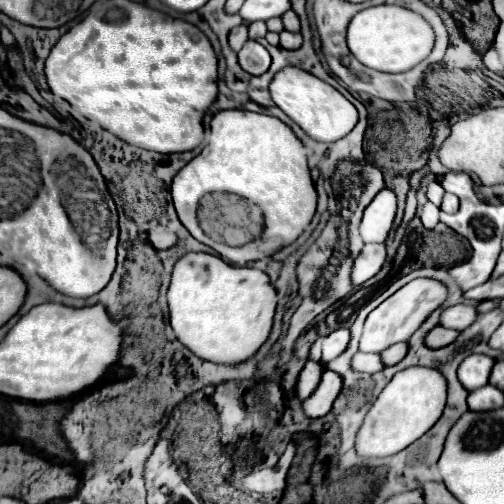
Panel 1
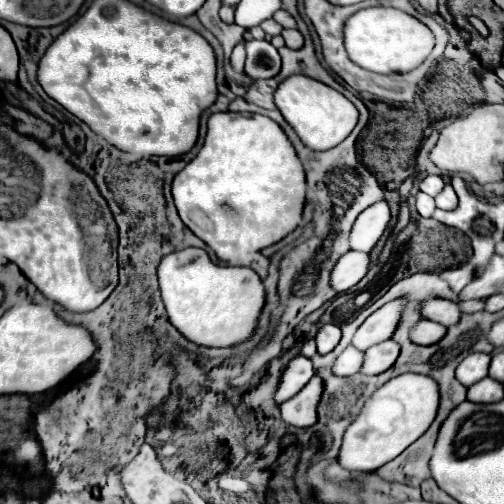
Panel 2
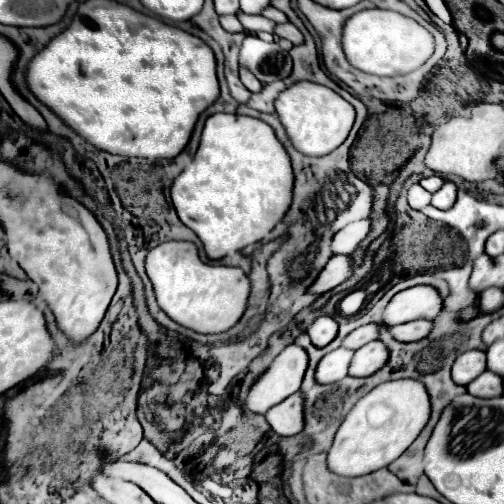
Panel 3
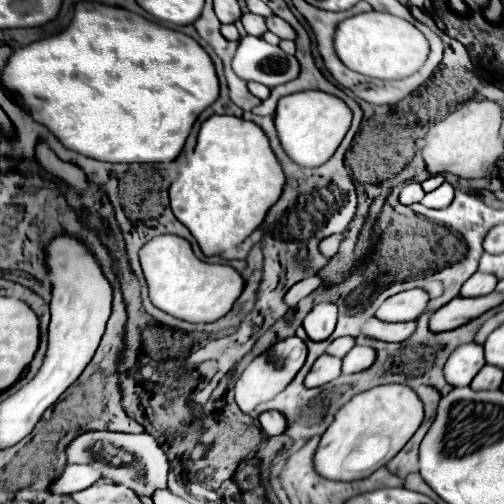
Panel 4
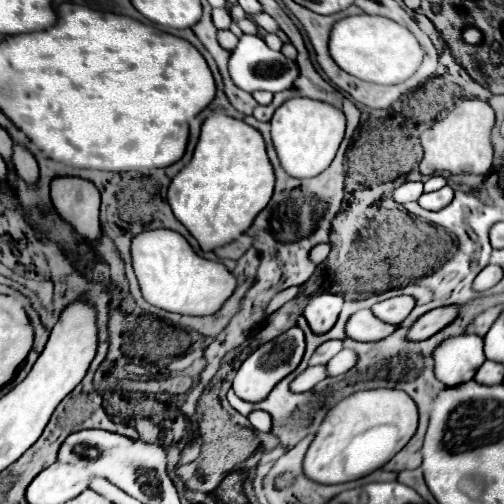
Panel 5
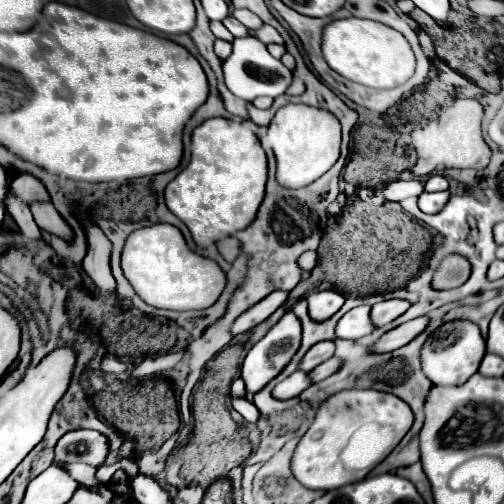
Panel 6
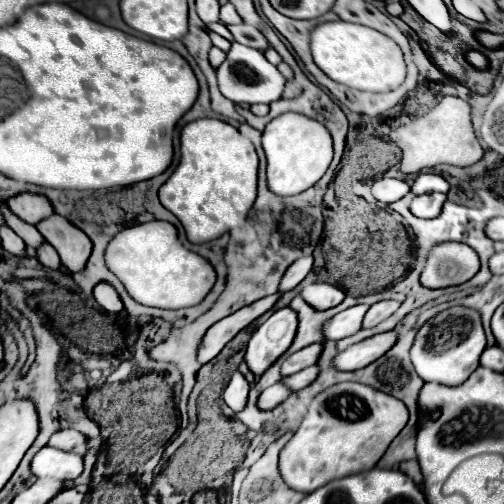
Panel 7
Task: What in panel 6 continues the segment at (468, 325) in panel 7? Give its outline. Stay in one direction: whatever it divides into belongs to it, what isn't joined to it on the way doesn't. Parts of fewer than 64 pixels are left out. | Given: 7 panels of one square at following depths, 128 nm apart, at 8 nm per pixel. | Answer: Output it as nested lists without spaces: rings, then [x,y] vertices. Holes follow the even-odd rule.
[[[470,320],[444,322],[434,330],[420,348],[420,362],[424,376],[436,386],[458,386],[464,384],[480,366],[480,360],[486,354],[486,342],[480,334],[480,328]]]

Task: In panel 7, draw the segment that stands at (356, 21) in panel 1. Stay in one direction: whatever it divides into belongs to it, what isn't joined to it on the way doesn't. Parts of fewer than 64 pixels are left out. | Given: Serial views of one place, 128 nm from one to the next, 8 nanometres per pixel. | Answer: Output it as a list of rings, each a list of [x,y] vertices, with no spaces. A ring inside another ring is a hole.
[[[324,22],[310,32],[310,52],[316,66],[334,82],[364,92],[390,92],[404,82],[402,50],[388,36],[350,22]]]

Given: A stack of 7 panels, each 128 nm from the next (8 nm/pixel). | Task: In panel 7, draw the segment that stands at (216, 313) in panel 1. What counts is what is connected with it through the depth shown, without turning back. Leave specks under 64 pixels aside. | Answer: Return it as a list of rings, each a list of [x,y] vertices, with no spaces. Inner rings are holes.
[[[152,220],[118,232],[106,246],[108,270],[126,286],[126,292],[144,306],[178,310],[200,302],[216,282],[212,264],[196,252],[186,250],[170,222]]]

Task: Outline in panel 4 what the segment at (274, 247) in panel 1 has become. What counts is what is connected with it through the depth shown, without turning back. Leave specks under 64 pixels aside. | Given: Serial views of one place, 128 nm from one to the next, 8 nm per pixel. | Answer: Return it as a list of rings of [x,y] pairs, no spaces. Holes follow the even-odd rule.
[[[210,116],[200,126],[198,144],[192,158],[170,186],[170,206],[174,216],[192,232],[202,252],[206,256],[214,256],[240,244],[260,226],[268,208],[280,198],[282,186],[284,172],[260,126],[236,116]]]

